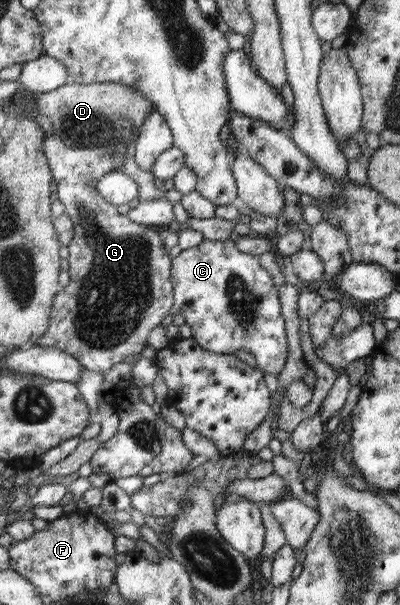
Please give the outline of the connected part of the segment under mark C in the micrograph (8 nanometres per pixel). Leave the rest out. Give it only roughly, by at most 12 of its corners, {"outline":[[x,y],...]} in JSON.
{"outline":[[234,239],[172,259],[176,313],[208,351],[288,357],[274,277]]}

